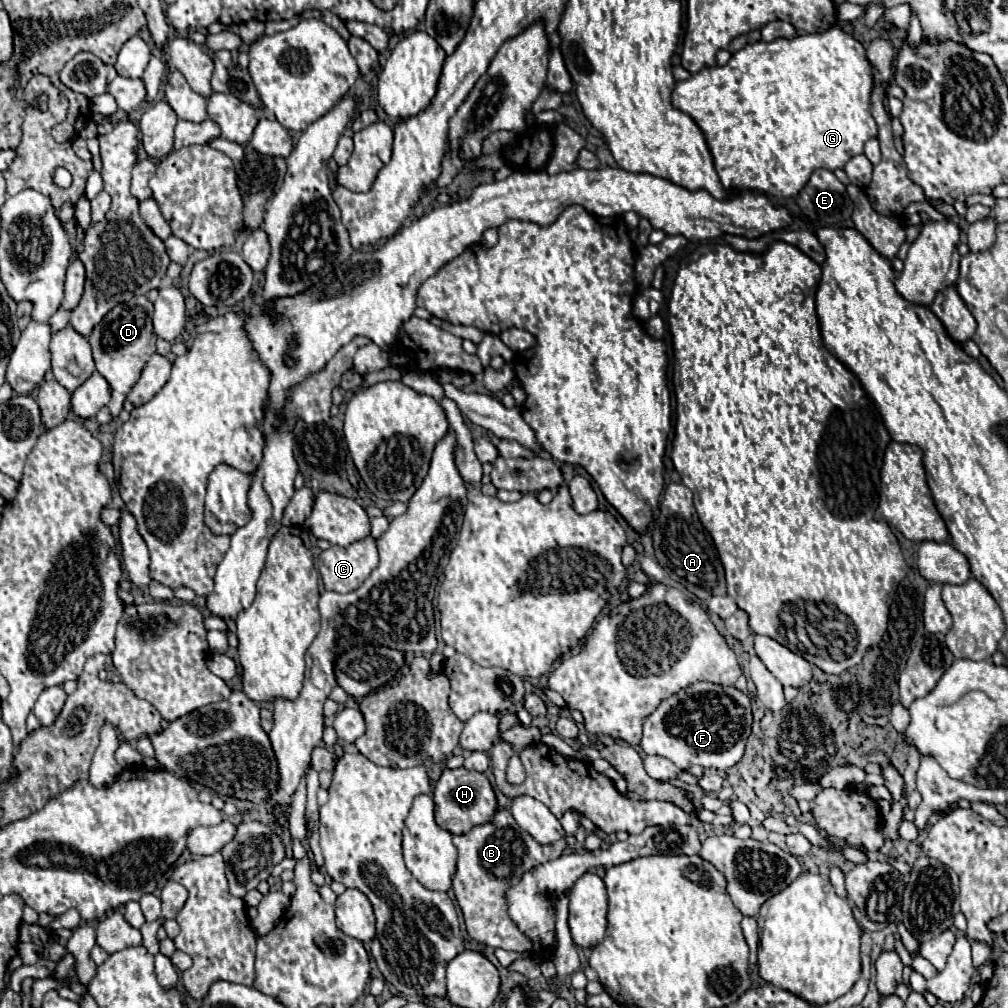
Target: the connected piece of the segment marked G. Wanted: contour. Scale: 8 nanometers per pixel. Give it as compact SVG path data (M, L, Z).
M838 25L832 26L828 30L816 34L798 34L794 38L776 38L772 42L754 42L744 46L740 52L732 54L730 62L726 66L712 66L712 68L704 68L698 74L694 74L692 78L678 82L672 94L672 104L678 106L682 112L686 112L688 116L694 118L694 122L700 126L700 130L706 136L708 148L712 152L714 158L714 166L716 172L720 176L720 182L724 184L726 190L734 188L738 192L742 190L760 190L768 196L774 198L790 198L796 196L804 184L808 182L810 174L818 168L826 168L826 170L836 170L836 168L844 168L844 164L852 158L864 152L864 142L870 138L876 138L876 122L874 116L870 112L870 96L872 96L872 88L874 88L874 66L870 64L870 60L866 58L866 48L852 38L851 34L844 33Z

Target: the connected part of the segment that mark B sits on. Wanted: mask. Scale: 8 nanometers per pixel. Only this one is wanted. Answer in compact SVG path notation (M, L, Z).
M498 810L494 814L494 822L474 826L468 834L454 836L454 846L458 848L458 868L452 890L458 906L462 908L464 924L470 938L492 948L528 952L532 958L540 958L542 954L544 958L548 950L536 948L536 944L532 944L532 940L528 940L524 932L516 928L516 924L512 924L504 892L508 892L512 884L518 884L520 876L536 868L536 864L544 864L548 860L558 858L568 848L566 838L548 846L538 844L536 840L532 840L532 836L528 836L528 832L524 832L516 824L516 820L512 820L512 814L508 810Z

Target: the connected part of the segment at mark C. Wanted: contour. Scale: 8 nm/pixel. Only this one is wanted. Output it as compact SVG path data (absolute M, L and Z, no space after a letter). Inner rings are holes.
M368 536L346 548L330 546L320 554L318 560L326 590L352 592L378 566L378 550L374 538Z

